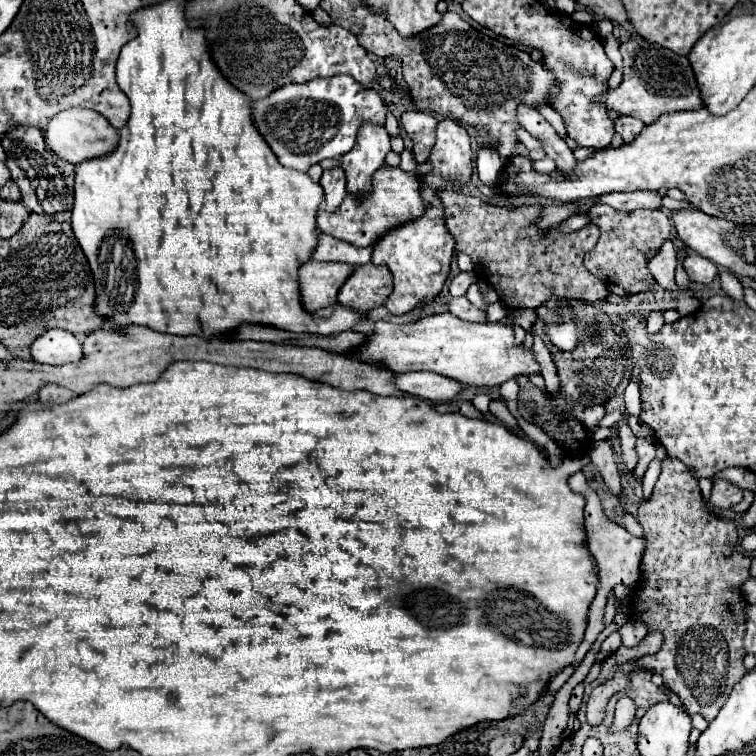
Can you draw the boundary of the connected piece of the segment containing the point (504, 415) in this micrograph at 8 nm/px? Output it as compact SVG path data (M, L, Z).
M492 400L490 402L490 412L502 422L502 424L506 424L510 430L514 430L514 432L520 432L520 426L518 426L518 422L516 422L516 418L508 412L508 408L502 404L502 402L496 402L496 400Z

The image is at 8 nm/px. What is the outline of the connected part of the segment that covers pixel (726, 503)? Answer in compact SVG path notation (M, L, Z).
M716 480L712 486L708 502L716 508L730 508L736 502L740 502L740 498L742 498L742 490L738 486L734 486L726 480Z

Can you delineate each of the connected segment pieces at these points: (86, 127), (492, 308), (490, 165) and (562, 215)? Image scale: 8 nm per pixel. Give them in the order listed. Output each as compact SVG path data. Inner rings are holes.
M68 108L52 116L44 130L46 146L70 164L84 162L84 158L96 158L96 154L108 154L116 146L116 128L98 112L88 108Z
M497 301L488 306L486 313L488 322L498 322L507 315L508 309L502 302Z
M482 148L478 152L478 176L480 180L486 184L486 186L496 186L498 182L498 176L500 176L500 156L494 152L494 150L488 150L488 148Z
M566 204L566 206L546 206L542 210L540 220L536 222L536 228L550 228L560 224L562 220L566 220L568 216L572 216L578 208L574 204Z

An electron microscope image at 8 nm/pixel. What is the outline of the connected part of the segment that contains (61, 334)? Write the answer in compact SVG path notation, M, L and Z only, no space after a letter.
M48 330L46 334L42 334L30 348L32 360L42 362L42 364L50 364L50 366L62 366L62 364L76 364L84 358L82 352L82 344L80 340L68 332L68 330Z

